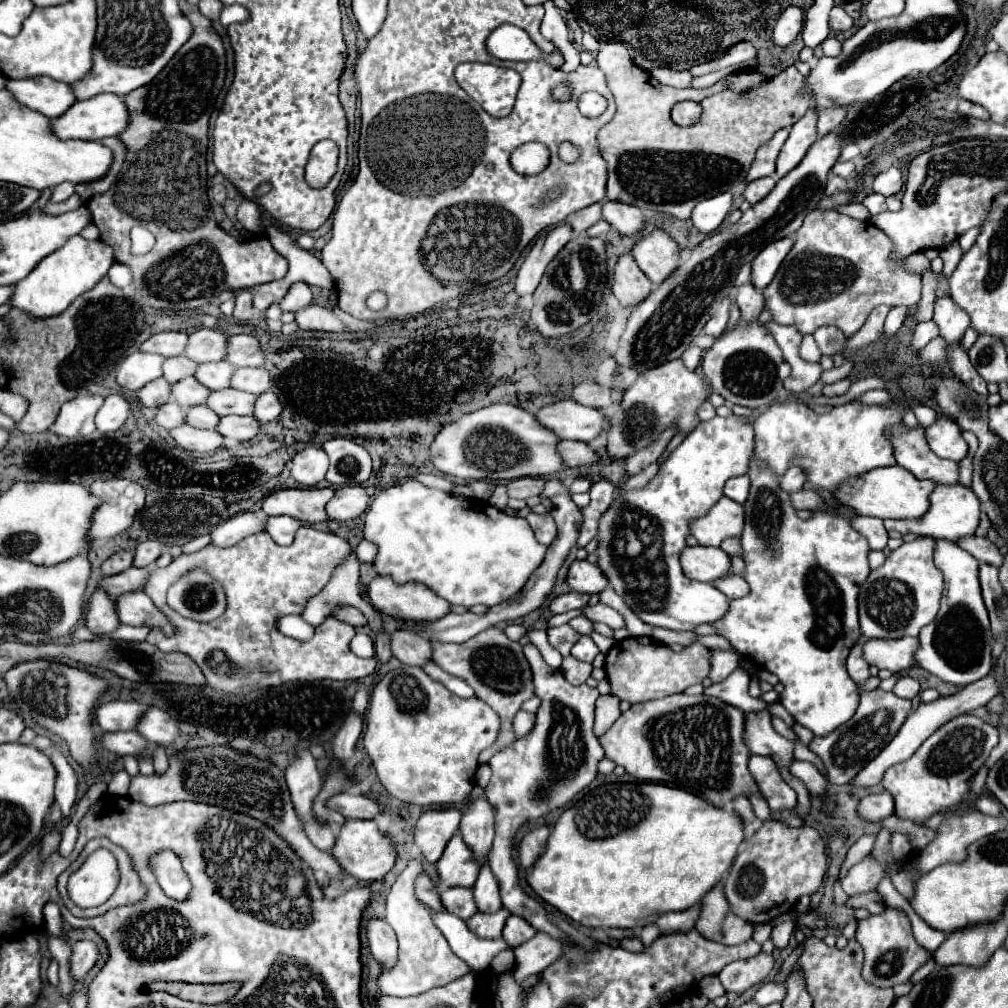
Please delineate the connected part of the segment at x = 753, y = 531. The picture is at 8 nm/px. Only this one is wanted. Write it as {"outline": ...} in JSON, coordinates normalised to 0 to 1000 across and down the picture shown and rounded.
{"outline":[[[744,457],[742,471],[746,483],[744,493],[738,499],[740,521],[736,529],[736,543],[740,559],[738,574],[744,580],[744,590],[738,594],[728,594],[724,598],[724,606],[710,616],[708,622],[728,640],[728,644],[774,674],[778,680],[774,697],[788,711],[788,715],[802,721],[808,729],[821,729],[839,717],[851,701],[851,680],[839,666],[839,652],[853,632],[851,586],[863,568],[863,543],[859,533],[845,523],[843,515],[849,513],[849,509],[843,503],[827,501],[823,503],[827,509],[810,505],[804,515],[796,517],[784,501],[784,493],[780,489],[762,489],[754,495],[754,481],[772,481],[772,473],[768,473],[764,465],[752,465],[752,461]]]}

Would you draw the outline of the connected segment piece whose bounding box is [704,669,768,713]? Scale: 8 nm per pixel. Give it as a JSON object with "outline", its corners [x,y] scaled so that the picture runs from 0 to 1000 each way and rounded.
{"outline":[[[730,664],[720,676],[716,678],[708,678],[706,682],[698,684],[698,689],[702,691],[710,691],[722,699],[728,699],[732,703],[736,703],[738,707],[744,705],[758,705],[762,699],[757,694],[744,691],[742,688],[742,668],[738,668],[736,664]]]}

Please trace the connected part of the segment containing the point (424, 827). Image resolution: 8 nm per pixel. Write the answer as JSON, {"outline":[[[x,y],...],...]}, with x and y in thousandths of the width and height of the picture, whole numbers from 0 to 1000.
{"outline":[[[454,803],[419,807],[411,820],[411,836],[415,838],[423,854],[433,856],[437,852],[442,836],[446,834],[446,830],[452,828],[454,816],[456,816]]]}

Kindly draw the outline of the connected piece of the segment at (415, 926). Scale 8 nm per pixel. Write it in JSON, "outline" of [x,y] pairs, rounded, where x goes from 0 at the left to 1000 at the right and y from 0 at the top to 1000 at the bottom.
{"outline":[[[411,852],[393,872],[385,886],[383,894],[383,914],[389,918],[395,930],[395,955],[387,961],[379,961],[375,967],[375,979],[381,987],[391,989],[407,989],[423,985],[431,979],[438,979],[462,965],[466,965],[466,959],[448,945],[444,934],[437,926],[437,922],[429,916],[427,906],[417,898],[417,894],[411,888],[411,874],[419,866],[419,858]]]}

